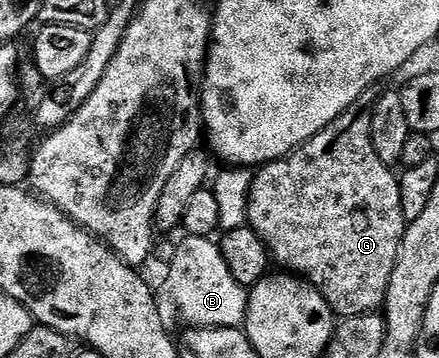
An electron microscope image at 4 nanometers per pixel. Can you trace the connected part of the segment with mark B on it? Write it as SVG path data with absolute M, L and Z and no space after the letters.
M186 237L185 243L177 250L173 263L169 266L169 279L165 282L165 290L169 293L169 302L177 309L177 314L189 328L212 328L214 330L231 330L245 325L247 308L249 307L249 290L231 276L227 262L223 260L220 245L213 238Z

